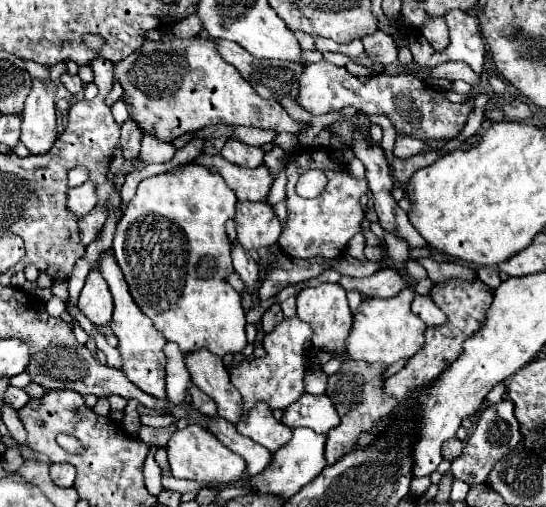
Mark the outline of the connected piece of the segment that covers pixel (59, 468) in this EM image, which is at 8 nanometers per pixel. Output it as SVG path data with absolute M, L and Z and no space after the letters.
M53 463L51 465L51 479L59 487L73 487L75 467L69 463Z

